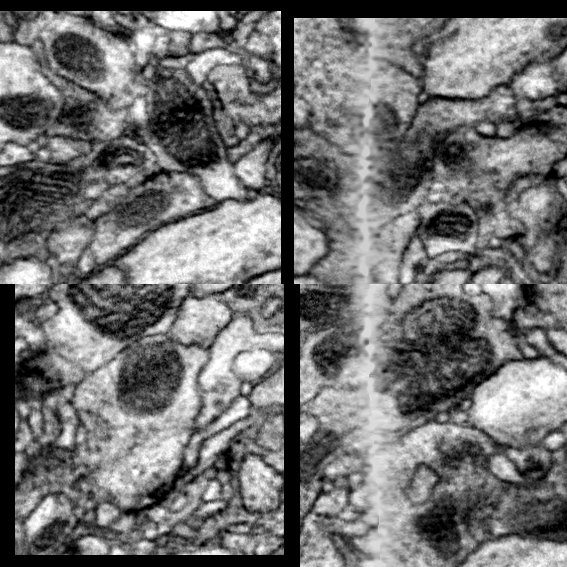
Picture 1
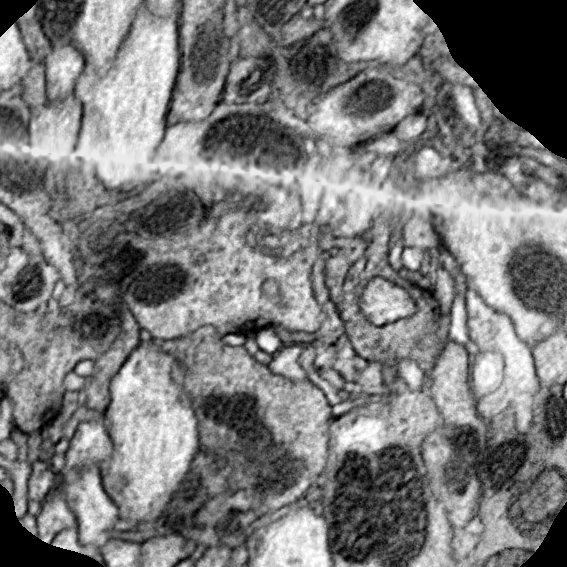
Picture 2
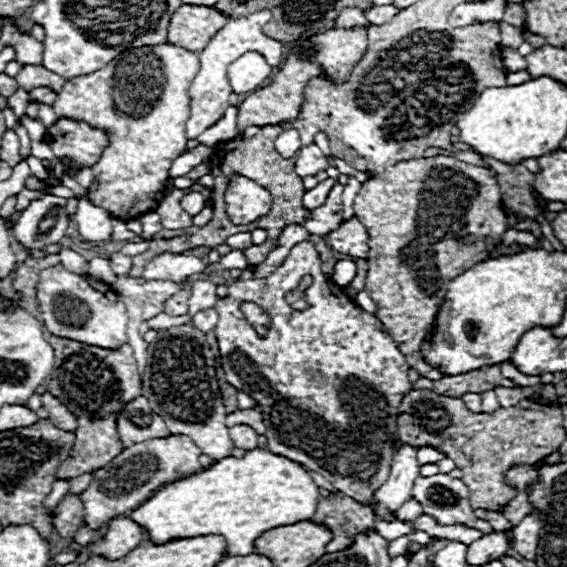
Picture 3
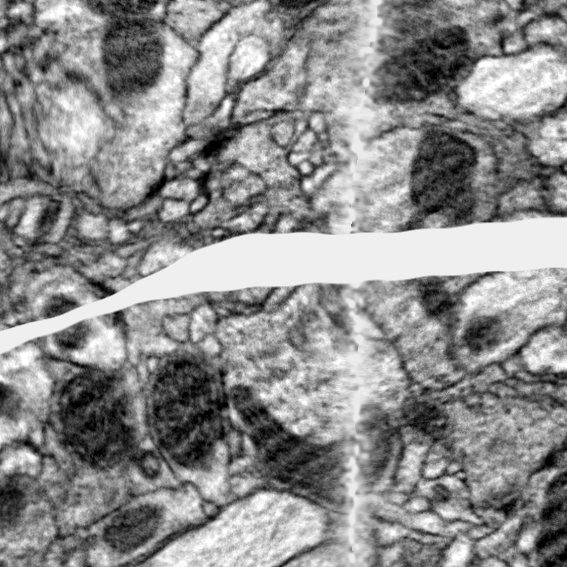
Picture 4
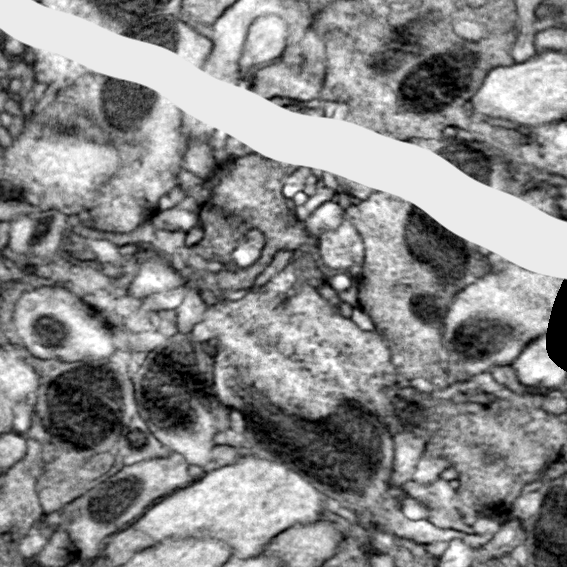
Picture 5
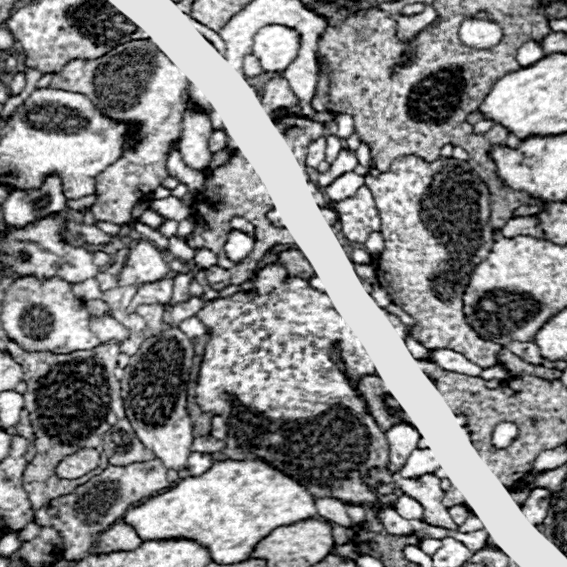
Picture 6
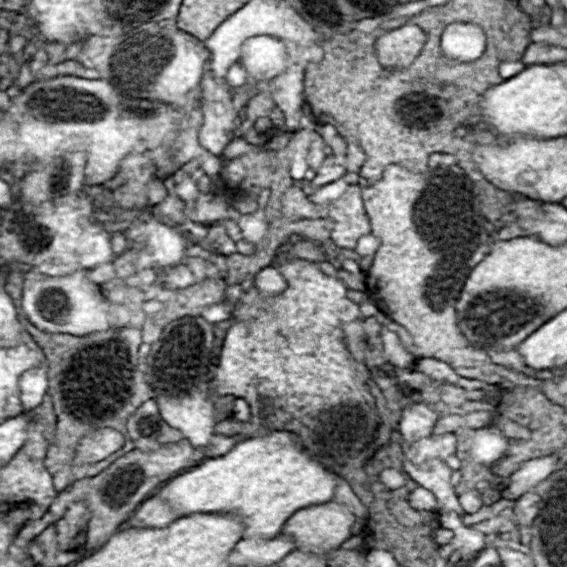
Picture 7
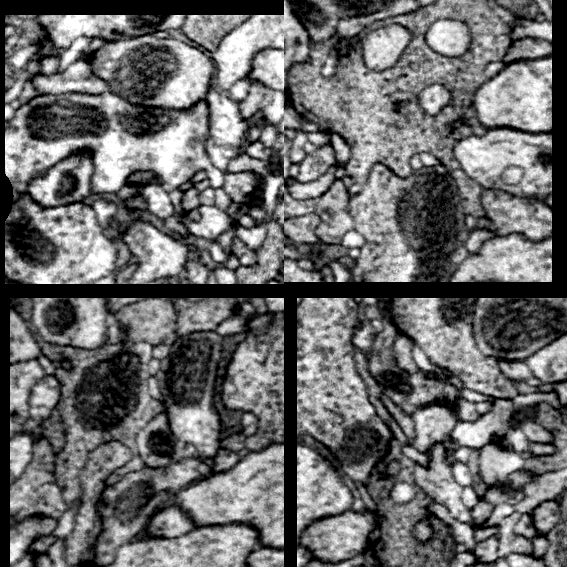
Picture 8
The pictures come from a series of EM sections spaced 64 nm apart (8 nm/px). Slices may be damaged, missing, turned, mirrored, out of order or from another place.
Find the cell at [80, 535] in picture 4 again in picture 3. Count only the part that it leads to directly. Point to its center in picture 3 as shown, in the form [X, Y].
[77, 485]

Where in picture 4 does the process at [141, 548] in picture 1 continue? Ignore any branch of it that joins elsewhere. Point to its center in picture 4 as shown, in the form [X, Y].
[110, 265]

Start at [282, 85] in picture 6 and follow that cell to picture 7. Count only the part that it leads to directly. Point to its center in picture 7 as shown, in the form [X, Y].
[261, 106]

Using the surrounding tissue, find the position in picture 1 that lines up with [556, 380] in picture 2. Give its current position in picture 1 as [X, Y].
[223, 300]

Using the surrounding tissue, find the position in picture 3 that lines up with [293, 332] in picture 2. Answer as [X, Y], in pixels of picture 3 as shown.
[323, 257]

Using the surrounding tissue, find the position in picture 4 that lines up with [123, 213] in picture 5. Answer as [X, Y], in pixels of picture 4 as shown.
[131, 185]

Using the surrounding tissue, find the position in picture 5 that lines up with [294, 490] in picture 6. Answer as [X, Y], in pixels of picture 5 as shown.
[308, 486]

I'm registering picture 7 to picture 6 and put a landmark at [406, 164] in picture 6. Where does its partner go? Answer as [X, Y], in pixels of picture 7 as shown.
[396, 171]

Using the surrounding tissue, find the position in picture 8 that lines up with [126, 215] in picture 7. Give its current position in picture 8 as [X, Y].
[130, 229]

